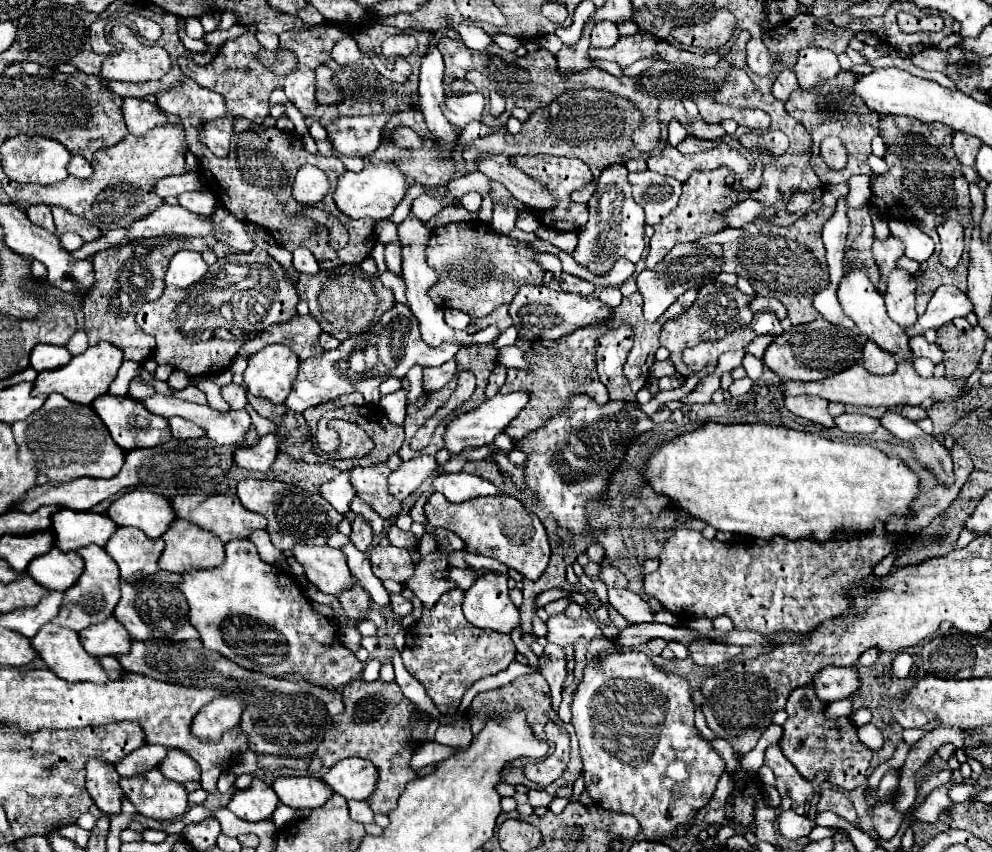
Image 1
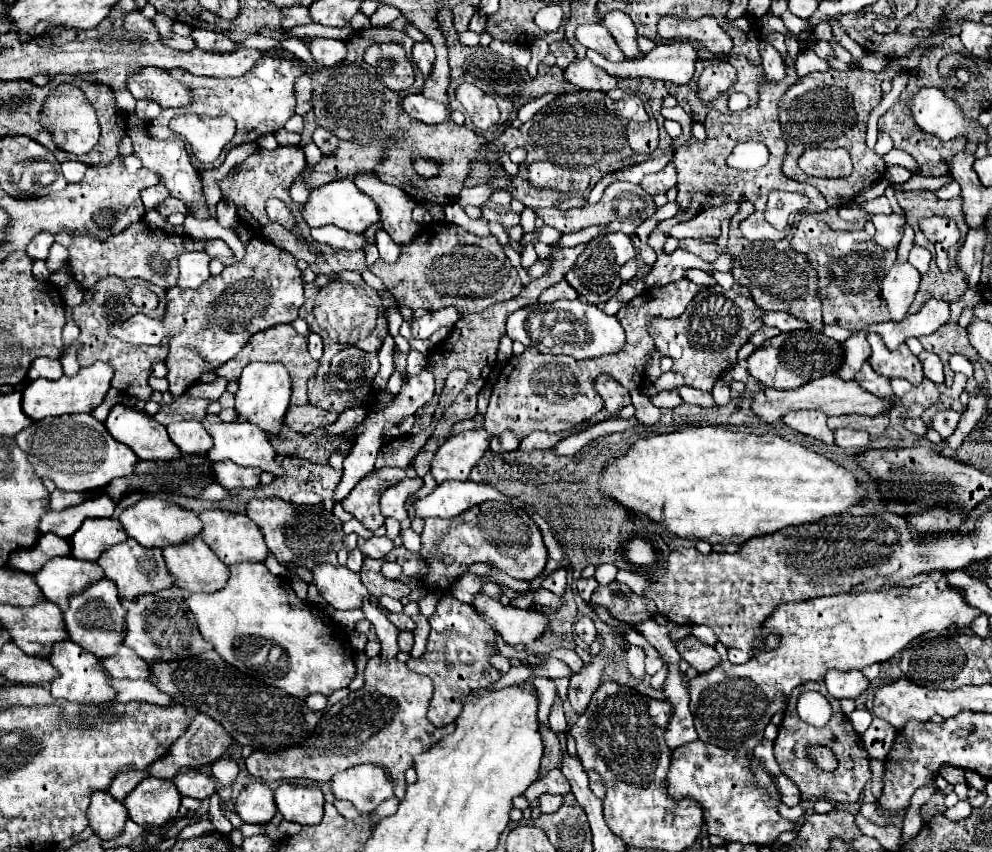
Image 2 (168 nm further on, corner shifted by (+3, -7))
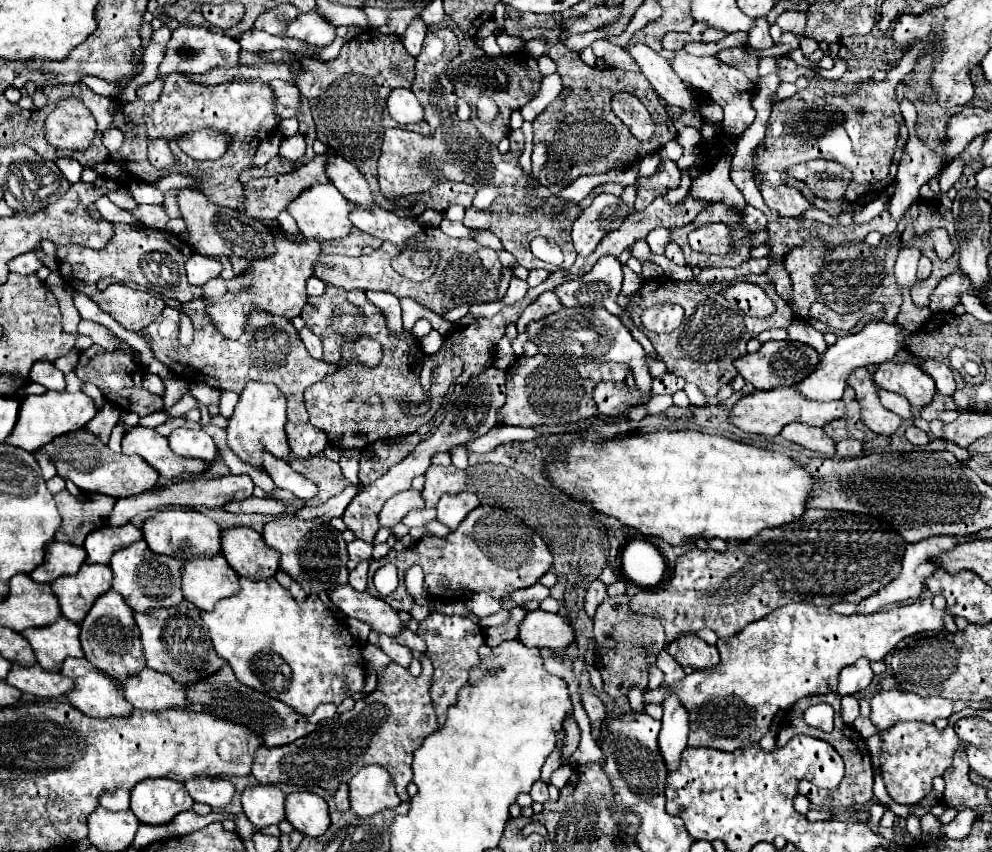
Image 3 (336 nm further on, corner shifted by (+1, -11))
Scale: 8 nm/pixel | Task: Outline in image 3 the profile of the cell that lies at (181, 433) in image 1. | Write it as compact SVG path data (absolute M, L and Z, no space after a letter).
M176 428L168 436L170 448L184 458L200 458L206 462L212 462L218 458L218 448L214 440L200 428L200 430L188 430L188 428Z

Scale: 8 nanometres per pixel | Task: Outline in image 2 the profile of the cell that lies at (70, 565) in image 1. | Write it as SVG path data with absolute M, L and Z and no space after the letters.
M66 556L46 562L34 578L46 600L54 602L60 610L66 610L70 596L78 596L88 586L104 578L104 572L98 562L84 562Z

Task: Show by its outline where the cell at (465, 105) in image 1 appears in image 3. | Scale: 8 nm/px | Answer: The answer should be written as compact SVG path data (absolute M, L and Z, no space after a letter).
M396 88L388 96L388 112L398 124L416 124L424 120L424 108L412 90Z

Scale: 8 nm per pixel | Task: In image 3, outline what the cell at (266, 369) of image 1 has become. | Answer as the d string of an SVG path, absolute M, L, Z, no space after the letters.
M250 380L242 394L240 400L234 408L234 414L230 418L228 424L228 444L234 450L234 454L238 454L244 462L250 462L252 466L260 466L260 452L262 448L266 448L268 452L272 452L276 458L286 460L290 454L288 442L286 442L286 432L284 432L284 424L286 424L286 400L284 394L276 388L276 384L268 384L268 382L256 382Z

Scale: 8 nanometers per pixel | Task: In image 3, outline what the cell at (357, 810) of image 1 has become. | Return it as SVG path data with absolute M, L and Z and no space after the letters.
M342 784L342 786L336 790L334 802L336 802L336 808L338 808L340 812L346 812L346 810L350 808L350 804L348 804L348 784Z

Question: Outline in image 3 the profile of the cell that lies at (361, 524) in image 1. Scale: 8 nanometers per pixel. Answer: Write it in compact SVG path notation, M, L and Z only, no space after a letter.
M364 560L364 562L358 562L358 566L350 572L350 586L352 588L356 588L356 590L366 590L366 580L368 580L368 562Z

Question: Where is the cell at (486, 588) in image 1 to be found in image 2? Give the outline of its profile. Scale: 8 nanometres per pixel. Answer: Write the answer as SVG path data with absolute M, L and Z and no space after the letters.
M478 594L472 602L480 614L490 618L496 632L504 638L506 644L530 644L540 638L548 628L548 616L542 608L536 610L518 610L512 606L502 606L498 600Z

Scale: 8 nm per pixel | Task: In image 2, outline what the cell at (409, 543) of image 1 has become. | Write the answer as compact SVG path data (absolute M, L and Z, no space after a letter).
M382 536L382 538L370 538L370 540L362 540L362 538L358 538L358 548L360 548L360 552L364 554L364 556L368 556L368 558L382 558L382 556L386 556L392 548L394 548L394 544L392 544L392 540L390 538L386 538L386 536Z

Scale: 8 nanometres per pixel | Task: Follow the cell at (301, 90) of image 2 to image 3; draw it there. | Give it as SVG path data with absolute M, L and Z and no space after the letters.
M272 80L270 84L276 96L276 114L280 118L296 118L302 100L302 94L296 84L284 84L284 80Z

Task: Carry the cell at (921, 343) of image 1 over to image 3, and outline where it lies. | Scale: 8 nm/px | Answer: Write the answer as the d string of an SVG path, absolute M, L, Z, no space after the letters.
M926 360L920 368L934 378L936 388L938 388L940 394L946 394L946 396L954 394L954 390L956 390L954 376L952 376L952 372L950 372L950 368L946 364L940 364L936 360Z

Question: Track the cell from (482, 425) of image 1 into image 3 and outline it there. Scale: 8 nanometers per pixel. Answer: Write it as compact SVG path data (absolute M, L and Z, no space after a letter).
M430 464L424 484L424 500L426 506L436 506L442 494L458 494L460 490L466 488L466 472L458 470L456 466L440 466L440 464Z

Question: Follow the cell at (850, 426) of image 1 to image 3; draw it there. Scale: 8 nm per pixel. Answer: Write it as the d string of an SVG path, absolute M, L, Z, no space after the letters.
M844 440L836 444L836 452L840 458L856 458L862 456L862 442L858 440Z

